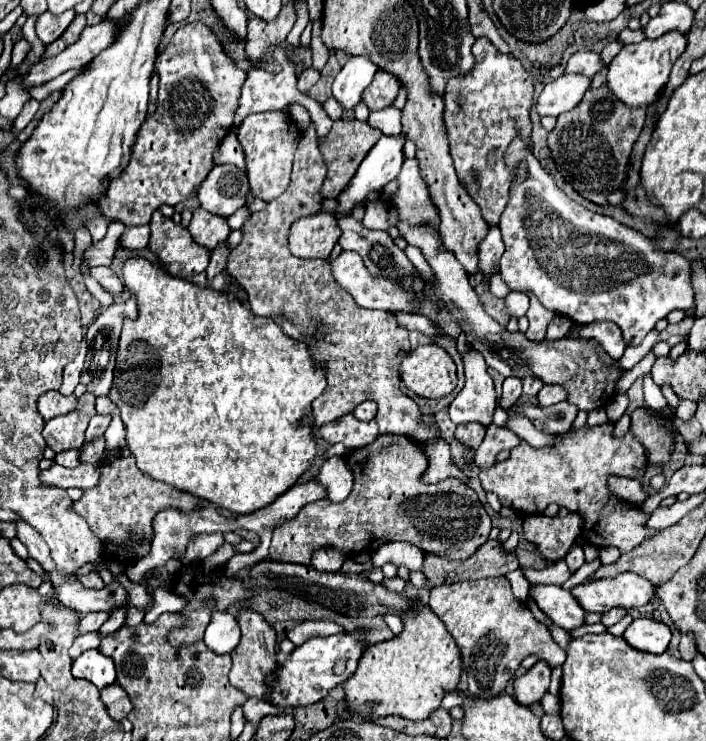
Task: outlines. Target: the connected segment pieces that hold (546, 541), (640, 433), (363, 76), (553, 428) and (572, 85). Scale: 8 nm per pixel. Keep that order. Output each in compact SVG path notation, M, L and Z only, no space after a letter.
M570 513L568 517L530 515L524 517L524 539L536 545L542 559L556 563L566 557L582 529L582 517Z
M640 407L630 417L632 417L632 433L646 447L648 461L650 463L666 463L674 449L674 437L670 433L670 429L660 423L660 419L670 421L668 413L658 415L646 407Z
M350 57L332 83L332 97L344 111L354 111L362 91L370 85L378 67L368 57Z
M568 401L544 408L522 404L514 406L512 410L512 413L516 413L516 415L524 415L524 417L532 419L536 429L550 433L550 435L558 435L558 433L568 431L578 415L578 409L574 405L570 405Z
M560 75L556 81L548 83L538 101L536 101L536 109L538 115L554 115L558 117L560 113L566 113L570 109L574 109L580 99L584 97L584 93L590 87L590 79L588 77L580 77L580 75Z

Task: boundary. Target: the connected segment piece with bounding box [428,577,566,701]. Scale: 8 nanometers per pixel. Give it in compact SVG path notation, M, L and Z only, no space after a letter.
M506 577L458 581L434 587L430 591L428 605L456 639L468 673L468 693L476 699L486 701L504 693L508 681L528 655L538 655L552 669L564 665L566 661L566 651L552 639L546 625L538 623L530 609L514 599Z

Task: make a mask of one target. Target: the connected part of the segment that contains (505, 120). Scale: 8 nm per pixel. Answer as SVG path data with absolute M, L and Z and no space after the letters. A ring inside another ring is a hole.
M486 37L474 41L472 55L476 57L472 71L452 77L444 89L444 127L460 183L482 209L486 223L498 225L502 211L508 205L510 183L518 175L516 169L506 165L504 153L516 137L522 137L524 143L532 147L530 107L534 103L534 79L520 61L510 61ZM490 151L496 151L494 163L488 161Z

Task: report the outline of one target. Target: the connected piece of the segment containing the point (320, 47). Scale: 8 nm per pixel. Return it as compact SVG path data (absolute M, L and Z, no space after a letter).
M316 20L313 22L313 28L311 32L311 50L312 50L312 67L316 69L322 69L330 57L330 51L326 49L326 45L322 43L321 38L322 20Z

